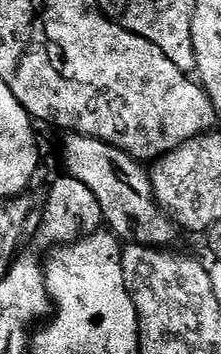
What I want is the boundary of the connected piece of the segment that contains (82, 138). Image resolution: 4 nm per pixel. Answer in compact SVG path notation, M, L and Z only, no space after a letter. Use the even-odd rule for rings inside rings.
M68 133L64 138L67 138L63 142L63 166L67 169L64 170L66 177L81 180L81 184L85 184L85 188L89 188L89 192L97 196L101 204L104 223L109 227L110 233L127 244L135 243L156 248L170 247L177 230L171 219L159 207L158 200L155 199L150 173L136 159L130 158L125 151L117 149L113 144L105 144L101 140L84 134Z

